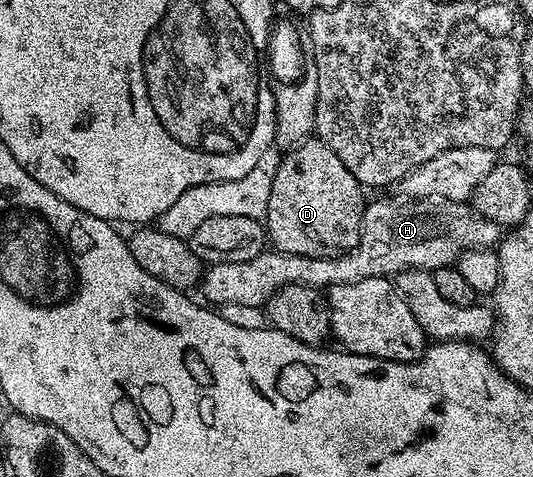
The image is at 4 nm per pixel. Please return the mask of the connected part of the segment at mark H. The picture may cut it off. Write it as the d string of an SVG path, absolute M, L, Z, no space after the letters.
M380 197L365 204L360 243L339 257L303 257L265 251L254 259L208 265L203 270L198 292L212 307L226 303L264 307L278 289L288 284L308 285L324 291L333 285L354 283L358 279L391 278L405 269L431 271L453 264L466 249L491 249L501 240L501 226L476 212L471 204L443 199L396 197Z

